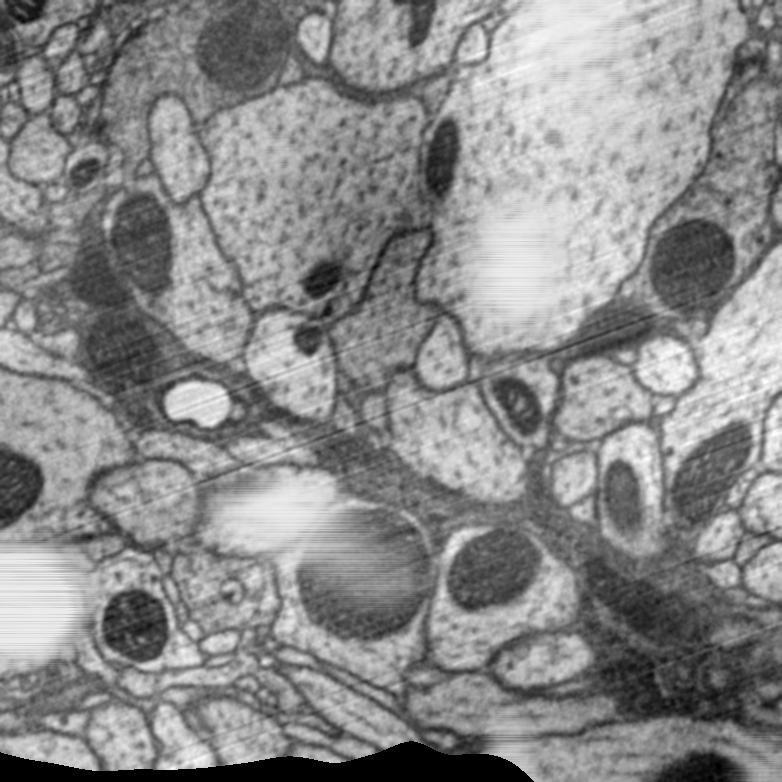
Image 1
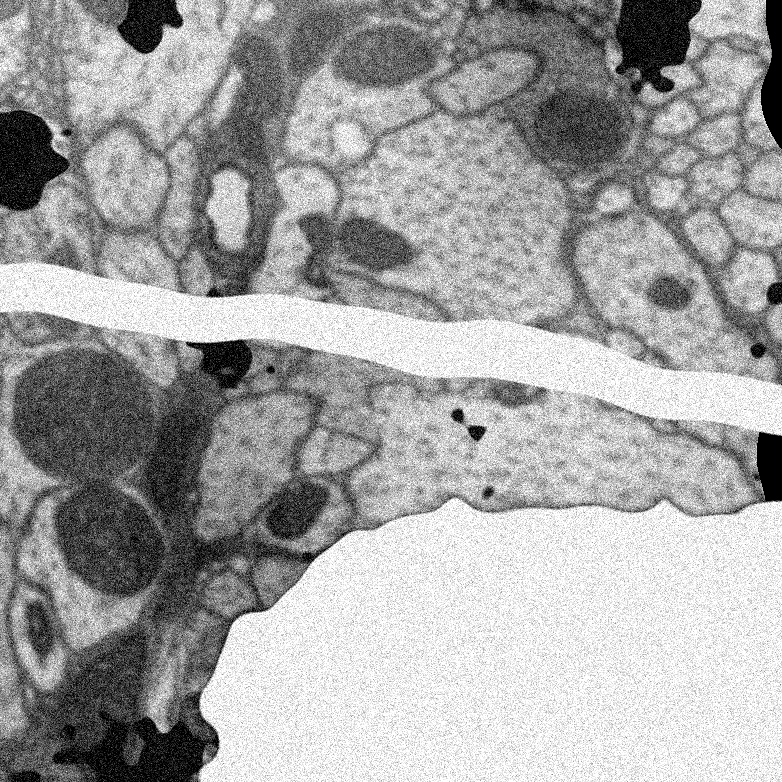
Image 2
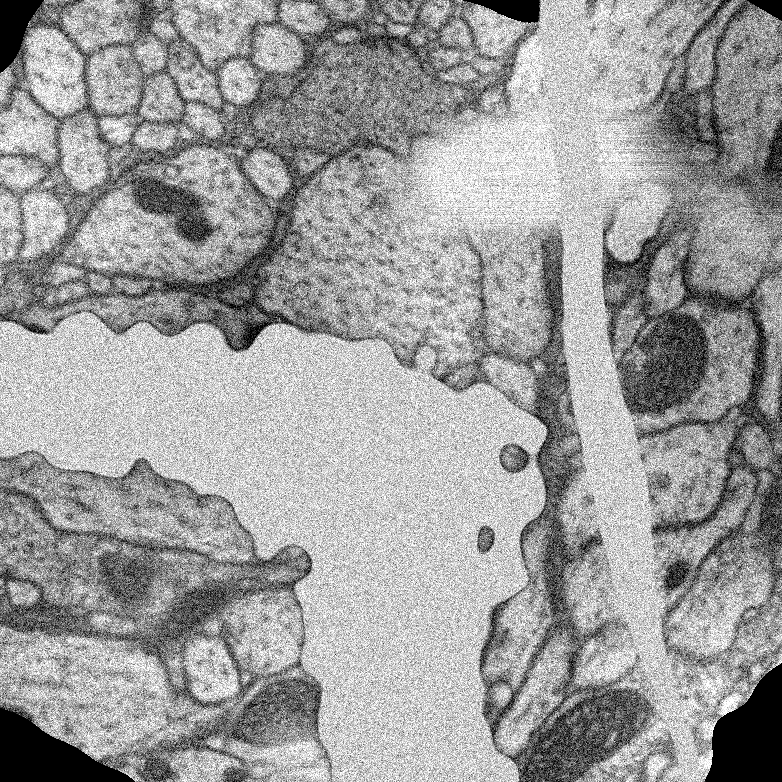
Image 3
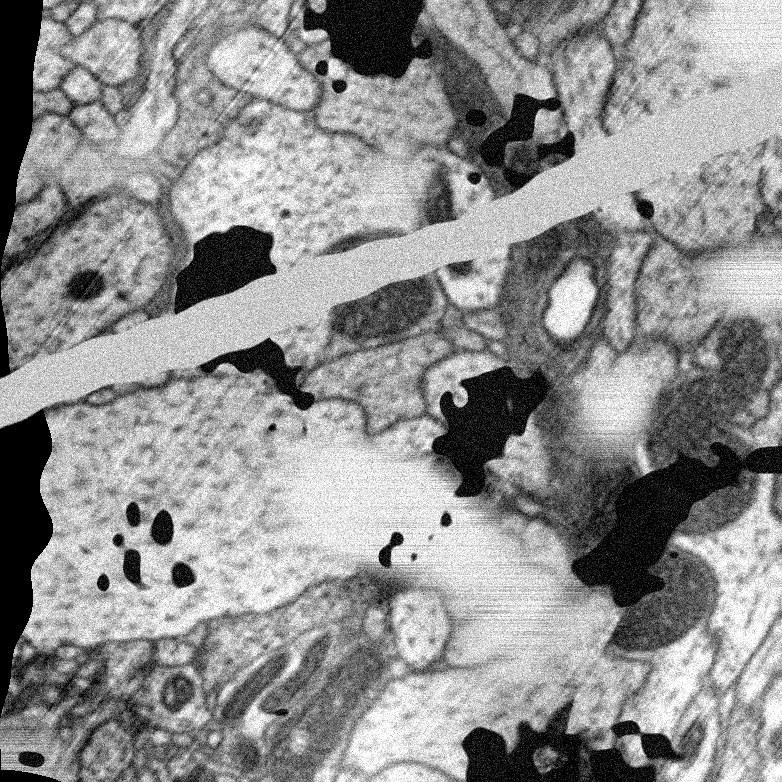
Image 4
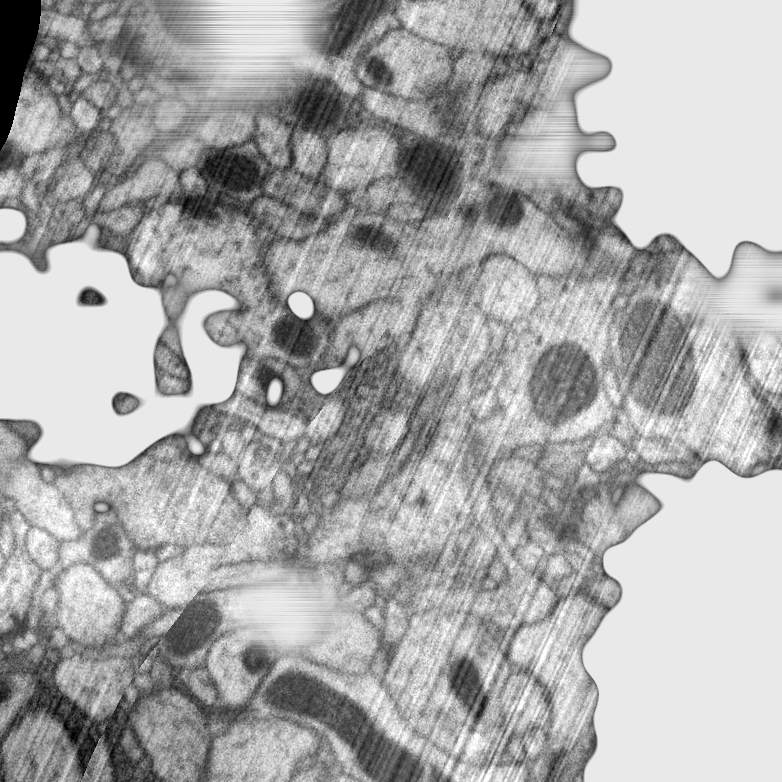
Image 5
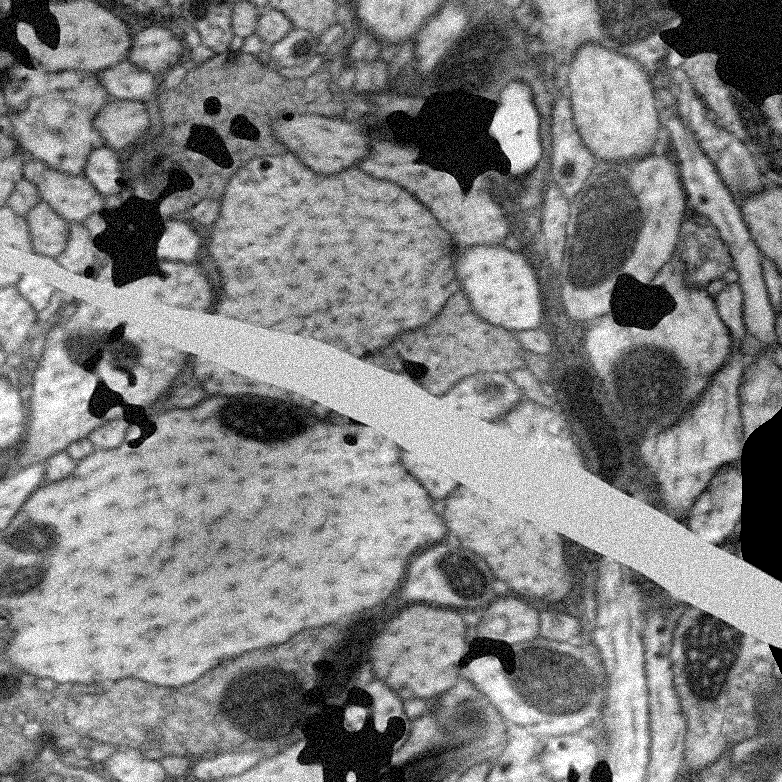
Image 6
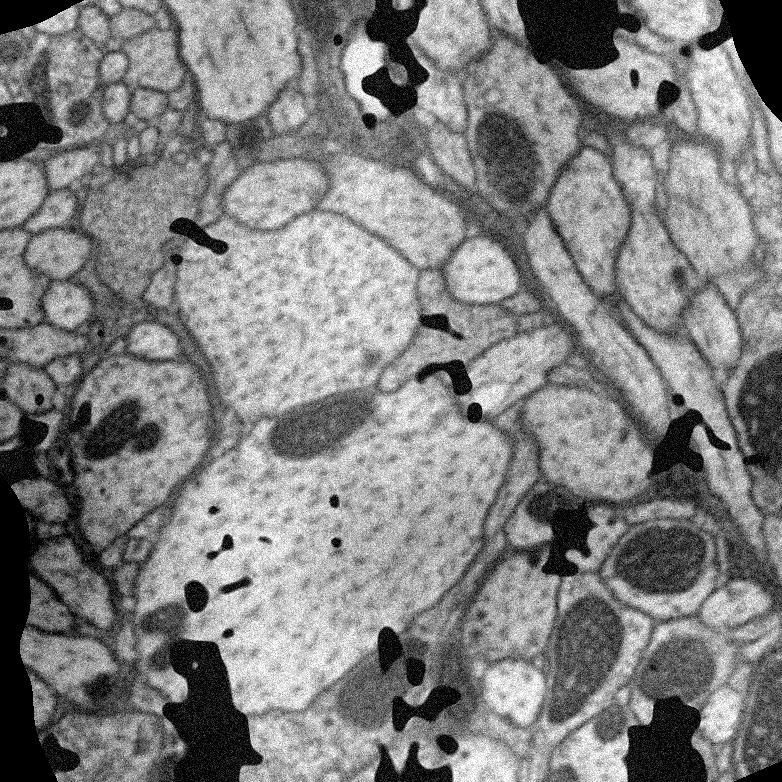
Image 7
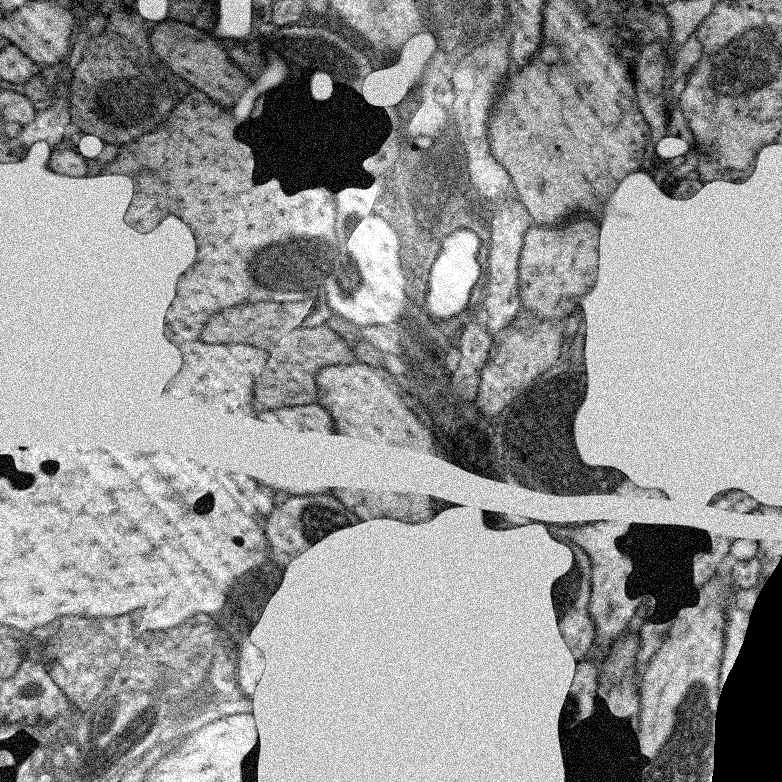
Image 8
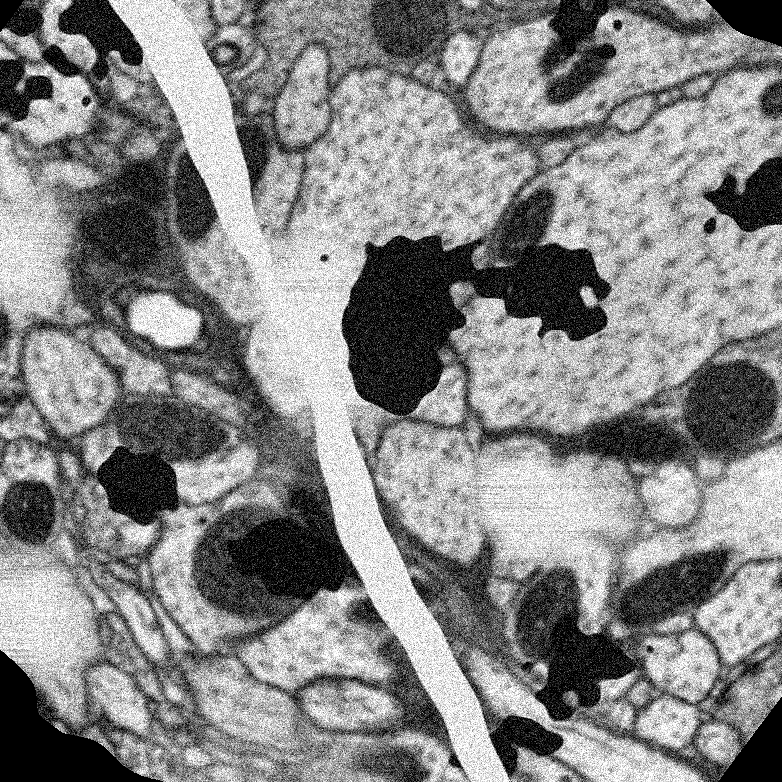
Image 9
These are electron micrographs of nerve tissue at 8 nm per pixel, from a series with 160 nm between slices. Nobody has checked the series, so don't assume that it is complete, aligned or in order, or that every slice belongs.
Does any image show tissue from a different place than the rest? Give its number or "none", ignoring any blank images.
5

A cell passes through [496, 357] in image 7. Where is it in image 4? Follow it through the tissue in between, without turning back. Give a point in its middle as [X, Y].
[421, 437]

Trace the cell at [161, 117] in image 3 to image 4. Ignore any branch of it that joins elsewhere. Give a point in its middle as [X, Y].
[50, 139]

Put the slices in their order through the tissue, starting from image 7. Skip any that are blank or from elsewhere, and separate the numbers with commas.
7, 3, 6, 9, 1, 2, 8, 4

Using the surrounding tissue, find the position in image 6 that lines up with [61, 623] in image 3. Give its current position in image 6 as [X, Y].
[226, 771]

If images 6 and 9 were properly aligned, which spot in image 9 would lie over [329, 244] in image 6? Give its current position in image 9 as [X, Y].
[370, 204]

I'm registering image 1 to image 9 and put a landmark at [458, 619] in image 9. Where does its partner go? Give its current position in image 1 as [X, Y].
[545, 571]

